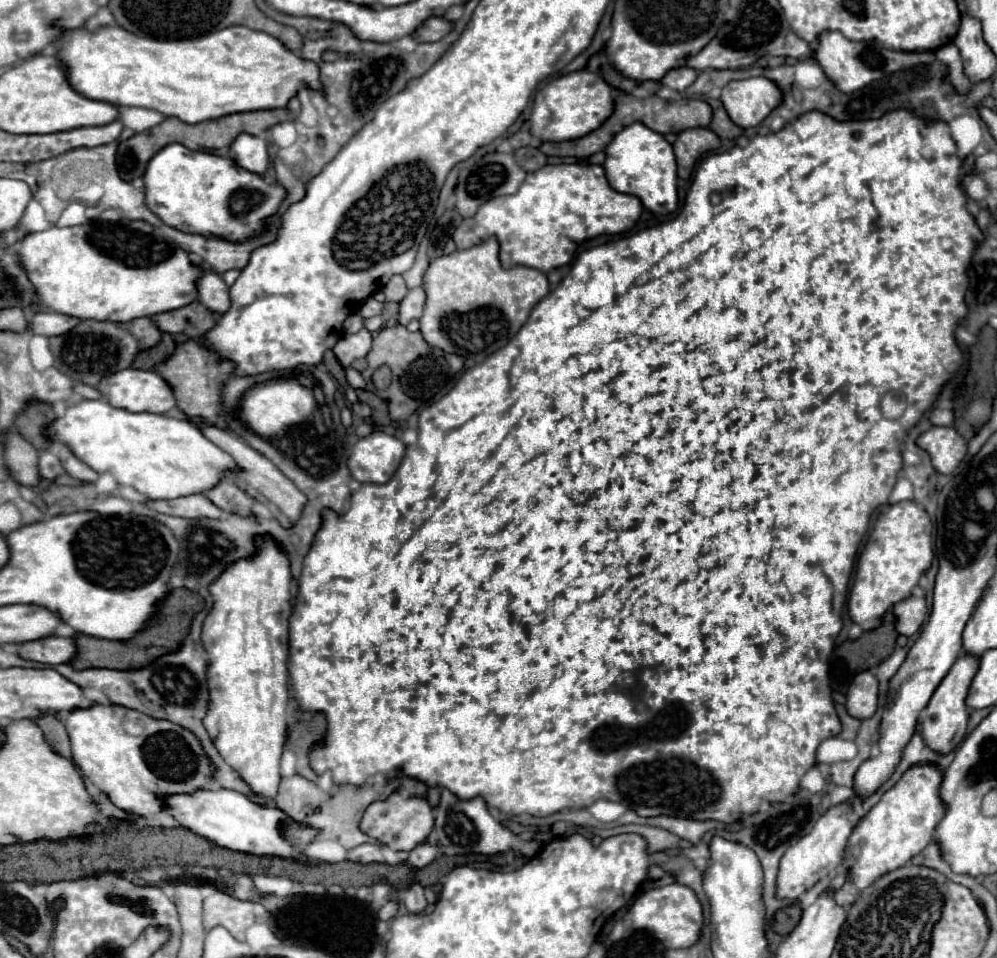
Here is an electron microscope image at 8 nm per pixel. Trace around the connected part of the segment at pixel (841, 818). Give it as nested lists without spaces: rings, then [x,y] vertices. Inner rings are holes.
[[[843,802],[837,806],[831,806],[813,826],[813,830],[803,836],[795,846],[787,848],[779,862],[777,872],[777,898],[797,898],[799,894],[807,892],[813,884],[833,876],[839,868],[839,860],[843,860],[843,844],[847,844],[847,836],[857,826],[857,814],[855,814],[855,802]]]

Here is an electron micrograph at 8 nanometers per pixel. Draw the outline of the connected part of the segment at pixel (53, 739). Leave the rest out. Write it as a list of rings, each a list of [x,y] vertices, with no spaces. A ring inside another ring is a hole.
[[[47,712],[45,716],[39,716],[35,718],[35,724],[41,728],[45,740],[51,744],[53,752],[67,758],[69,762],[73,762],[71,758],[71,746],[69,746],[69,738],[67,738],[67,732],[65,732],[65,726],[61,724],[61,718],[59,714],[53,714],[53,712]]]

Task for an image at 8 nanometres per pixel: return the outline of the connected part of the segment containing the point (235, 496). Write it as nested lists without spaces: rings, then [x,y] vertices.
[[[219,480],[219,484],[207,490],[205,496],[225,512],[235,512],[239,516],[247,516],[247,512],[251,512],[251,500],[245,496],[243,490],[231,484],[231,480]]]

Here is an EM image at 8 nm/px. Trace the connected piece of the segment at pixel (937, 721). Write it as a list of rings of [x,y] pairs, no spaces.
[[[961,654],[957,658],[957,662],[953,664],[953,668],[949,670],[949,674],[939,684],[939,688],[935,690],[935,694],[931,696],[927,708],[919,714],[917,732],[921,734],[921,738],[929,750],[933,750],[937,754],[949,754],[963,742],[965,732],[967,732],[967,716],[969,716],[967,706],[965,706],[965,696],[967,696],[967,688],[971,686],[971,680],[973,680],[977,668],[979,668],[979,660],[975,660],[973,656]]]

